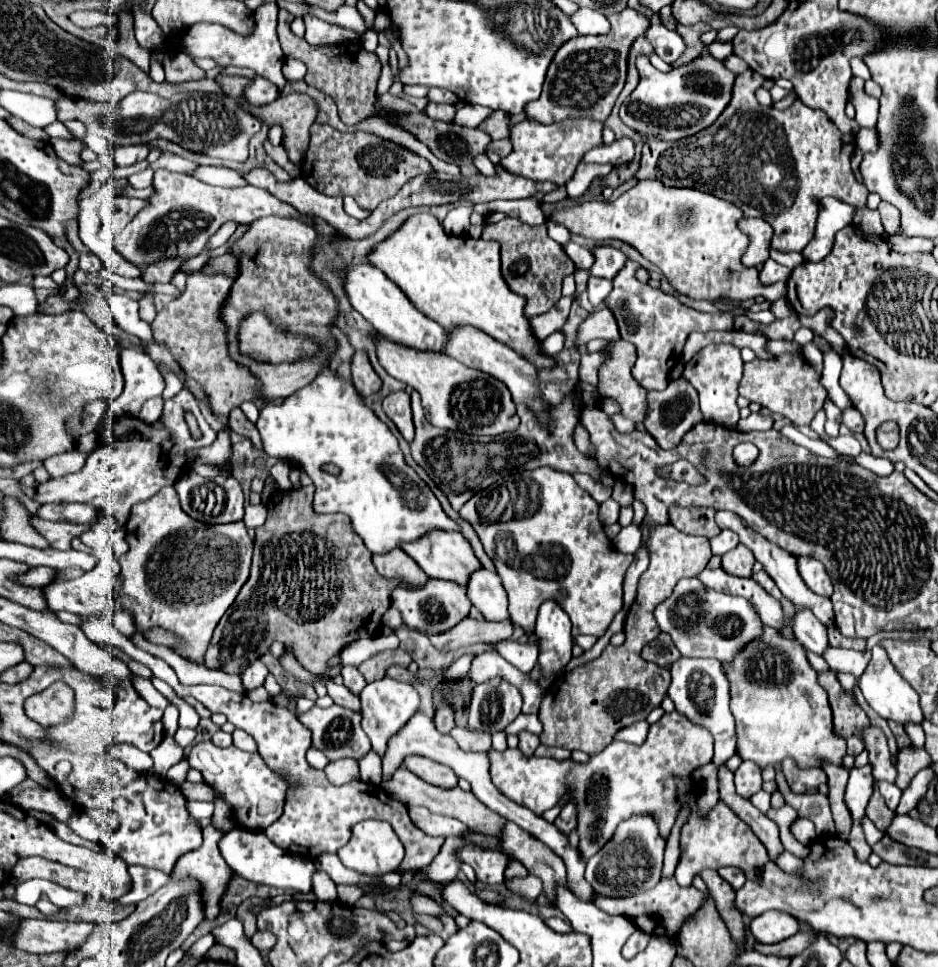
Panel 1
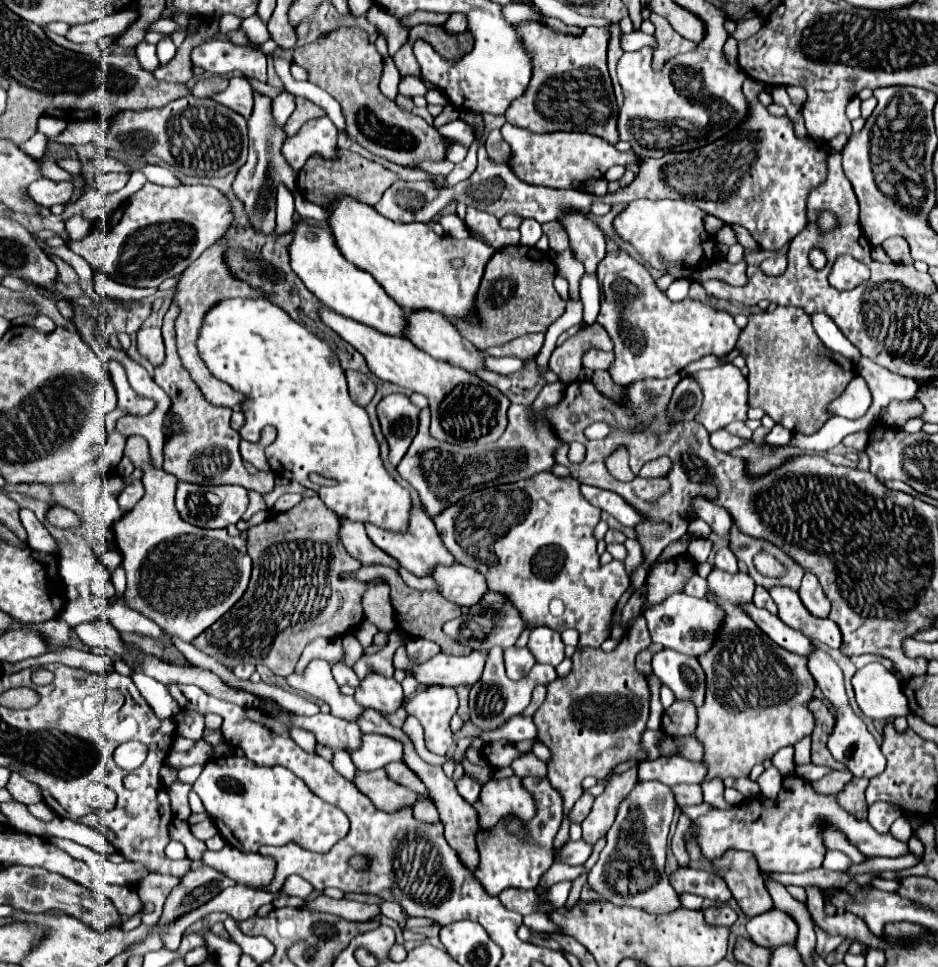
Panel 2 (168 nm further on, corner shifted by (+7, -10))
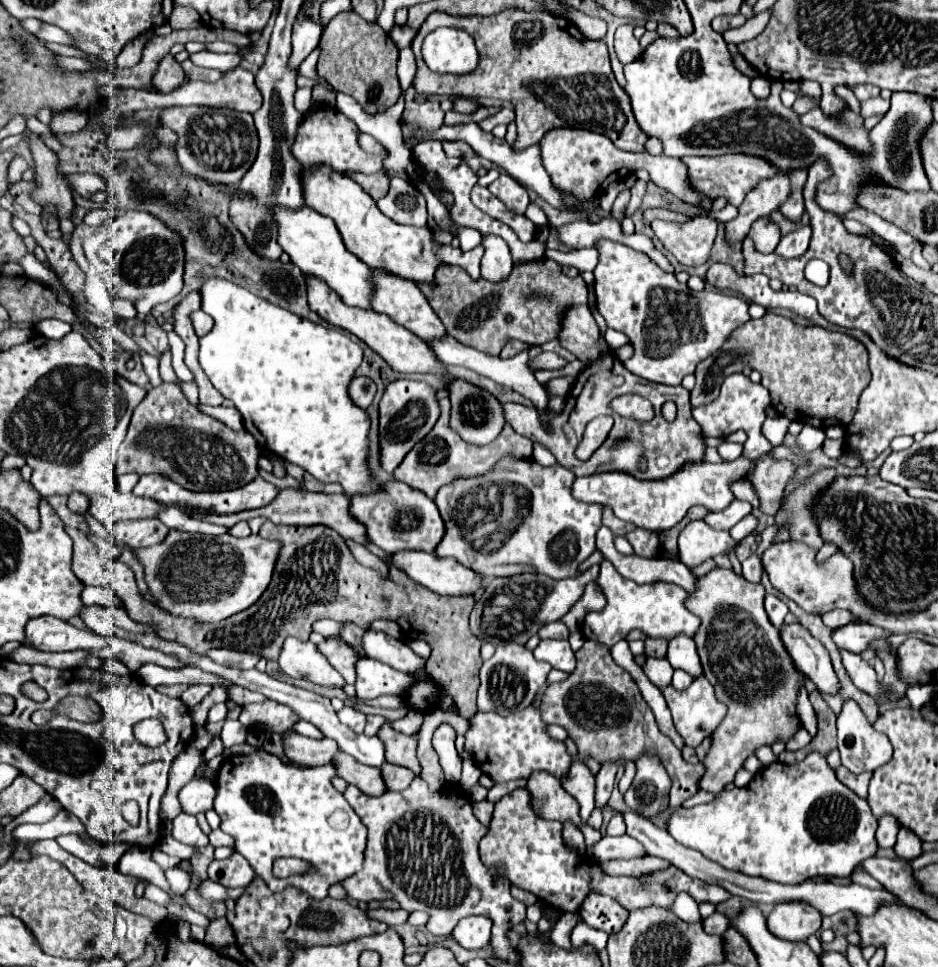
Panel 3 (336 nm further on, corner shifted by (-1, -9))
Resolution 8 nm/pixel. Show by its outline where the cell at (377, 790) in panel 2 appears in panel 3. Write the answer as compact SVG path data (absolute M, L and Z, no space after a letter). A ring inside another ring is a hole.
M338 753L334 757L334 761L338 765L338 777L356 785L360 791L364 791L372 797L378 797L386 791L386 783L380 775L380 769L362 765L356 759L352 759L352 755L344 755L344 753Z

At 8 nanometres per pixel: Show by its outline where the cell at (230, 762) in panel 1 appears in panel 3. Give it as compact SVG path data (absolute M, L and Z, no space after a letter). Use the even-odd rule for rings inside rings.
M256 751L252 755L232 755L222 761L216 777L216 799L214 809L220 815L220 829L234 837L234 849L248 859L252 869L258 877L266 881L266 885L280 893L288 887L300 887L300 891L308 893L314 899L324 899L328 895L328 887L340 883L342 879L354 875L364 861L364 847L366 847L366 827L362 825L360 817L354 809L346 803L346 799L332 787L330 777L332 771L330 763L312 769L296 769L284 765L276 755L266 751ZM276 857L300 857L310 861L316 871L294 875L288 879L276 879L272 875L272 861Z

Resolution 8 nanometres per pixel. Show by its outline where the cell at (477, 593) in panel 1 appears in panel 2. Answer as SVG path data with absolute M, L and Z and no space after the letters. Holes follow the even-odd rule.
M464 564L434 566L430 570L430 576L434 578L440 594L460 606L476 604L476 600L480 600L480 596L484 596L484 592L488 590L484 576Z

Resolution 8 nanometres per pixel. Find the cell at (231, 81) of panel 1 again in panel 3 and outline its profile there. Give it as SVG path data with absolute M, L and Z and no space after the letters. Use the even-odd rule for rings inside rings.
M184 61L182 67L184 67L186 73L190 73L190 79L194 79L194 81L220 81L220 77L224 77L220 71L200 69L200 67L196 67L196 65L190 65L190 67L188 67L188 61Z

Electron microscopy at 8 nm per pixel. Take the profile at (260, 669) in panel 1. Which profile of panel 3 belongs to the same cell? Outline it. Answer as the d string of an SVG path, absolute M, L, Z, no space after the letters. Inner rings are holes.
M226 649L208 651L208 657L212 657L220 665L228 665L228 667L236 667L236 669L254 669L260 659L252 653L238 653L238 651L226 651Z

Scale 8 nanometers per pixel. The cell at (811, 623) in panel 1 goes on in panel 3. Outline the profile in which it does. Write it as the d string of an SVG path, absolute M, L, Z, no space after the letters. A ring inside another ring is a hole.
M846 699L842 705L842 711L838 713L838 751L842 757L842 765L850 769L852 773L864 773L864 771L876 771L880 765L888 763L892 757L892 745L884 733L878 733L872 723L868 723L866 715L858 707L854 699Z

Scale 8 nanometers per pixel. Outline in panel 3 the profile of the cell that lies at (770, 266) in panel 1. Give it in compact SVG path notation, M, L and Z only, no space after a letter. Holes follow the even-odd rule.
M802 227L786 237L780 239L778 247L774 249L774 253L782 259L794 259L794 257L802 257L808 249L808 243L810 243L810 227Z

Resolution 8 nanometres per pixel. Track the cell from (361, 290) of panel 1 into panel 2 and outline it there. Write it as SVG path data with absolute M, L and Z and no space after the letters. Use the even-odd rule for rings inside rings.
M306 222L296 224L294 238L288 246L290 266L300 276L304 286L320 298L320 302L346 318L360 320L376 328L378 332L388 332L390 336L404 336L404 310L384 292L384 288L364 270L350 264L334 244L332 234L326 228L310 226Z

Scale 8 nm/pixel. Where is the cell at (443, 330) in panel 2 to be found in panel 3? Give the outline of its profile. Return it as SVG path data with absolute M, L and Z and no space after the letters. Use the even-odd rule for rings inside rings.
M372 271L372 275L376 281L376 293L372 299L374 311L388 315L394 323L400 323L402 327L406 327L416 337L424 339L426 343L432 343L438 337L440 339L446 337L446 331L444 331L444 325L440 323L440 317L436 315L436 311L432 311L428 299L424 299L424 293L418 289L416 283L412 283L408 279L400 279L400 277L390 275L386 271Z

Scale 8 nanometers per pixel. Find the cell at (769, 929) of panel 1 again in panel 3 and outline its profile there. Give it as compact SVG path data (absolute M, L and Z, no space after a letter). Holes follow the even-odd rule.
M804 901L778 903L768 915L768 929L784 941L806 941L820 929L822 915Z

